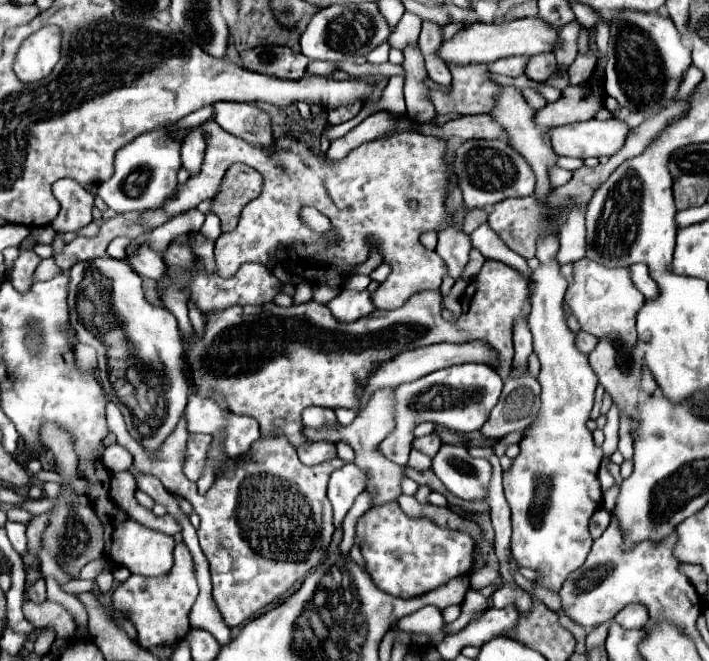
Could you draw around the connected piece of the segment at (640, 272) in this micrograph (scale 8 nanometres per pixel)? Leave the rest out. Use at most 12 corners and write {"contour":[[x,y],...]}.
{"contour":[[644,263],[630,267],[634,285],[646,299],[658,297],[658,285]]}

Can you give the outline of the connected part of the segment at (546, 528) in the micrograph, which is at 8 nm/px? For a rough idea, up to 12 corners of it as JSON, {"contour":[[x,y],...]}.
{"contour":[[556,227],[528,325],[542,407],[504,471],[510,551],[558,591],[592,547],[598,375],[566,325]]}

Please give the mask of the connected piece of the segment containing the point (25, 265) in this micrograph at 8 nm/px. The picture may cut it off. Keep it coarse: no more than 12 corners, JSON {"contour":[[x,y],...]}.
{"contour":[[22,251],[12,269],[12,285],[30,289],[40,257]]}

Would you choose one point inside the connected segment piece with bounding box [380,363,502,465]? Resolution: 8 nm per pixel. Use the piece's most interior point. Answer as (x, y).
(461, 397)

